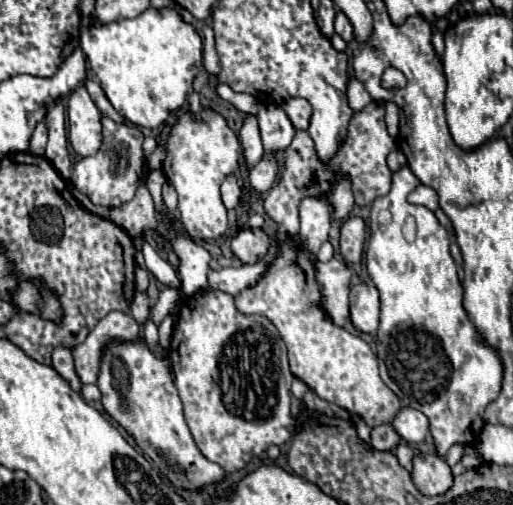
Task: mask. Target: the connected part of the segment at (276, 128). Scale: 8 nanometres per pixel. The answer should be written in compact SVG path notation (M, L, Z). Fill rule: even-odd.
M262 105L258 111L258 125L262 119L262 145L264 153L276 153L290 145L296 129L280 105Z

